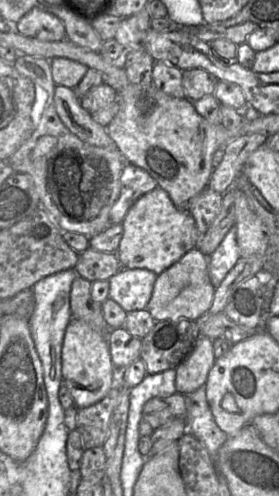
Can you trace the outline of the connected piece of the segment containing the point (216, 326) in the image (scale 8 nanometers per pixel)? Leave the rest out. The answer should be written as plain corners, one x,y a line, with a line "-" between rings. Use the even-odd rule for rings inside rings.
225,312
217,314
206,313
195,323
198,327
200,336
205,336
214,340
225,338
232,343
238,343
249,338
252,333
259,329
247,329
230,320

